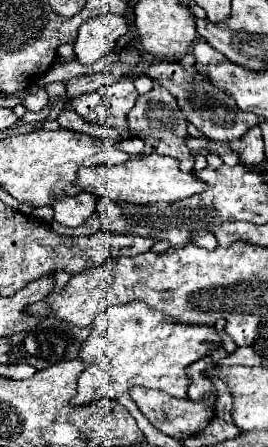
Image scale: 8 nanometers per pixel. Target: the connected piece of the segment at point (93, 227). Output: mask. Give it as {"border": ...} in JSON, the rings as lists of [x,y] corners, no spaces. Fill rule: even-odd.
{"border":[[[95,212],[91,217],[89,217],[85,221],[84,224],[76,228],[62,226],[54,218],[52,219],[51,226],[59,234],[64,234],[68,236],[81,236],[81,235],[89,236],[95,234],[100,230],[101,227],[100,215]]]}

